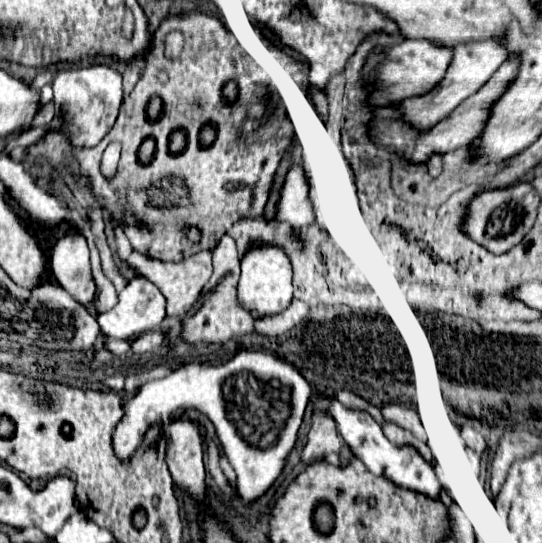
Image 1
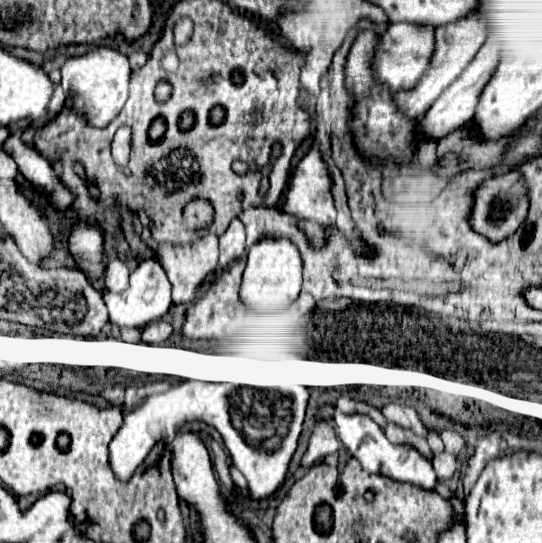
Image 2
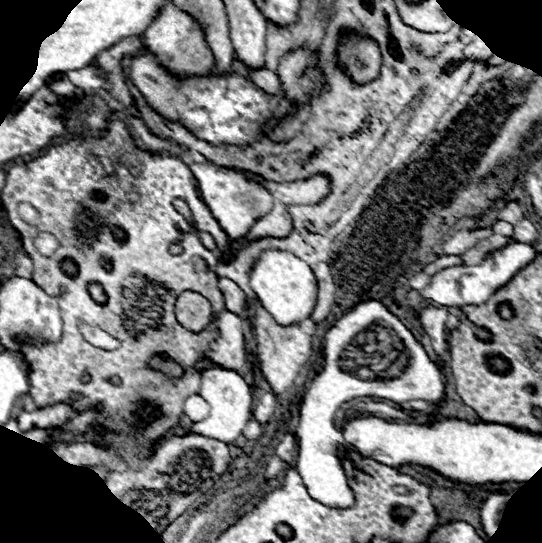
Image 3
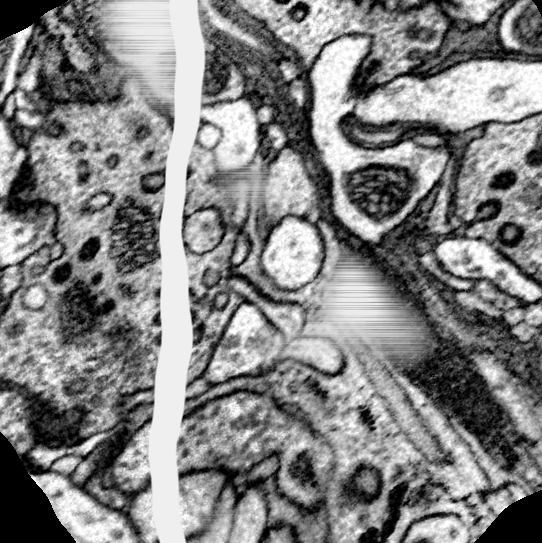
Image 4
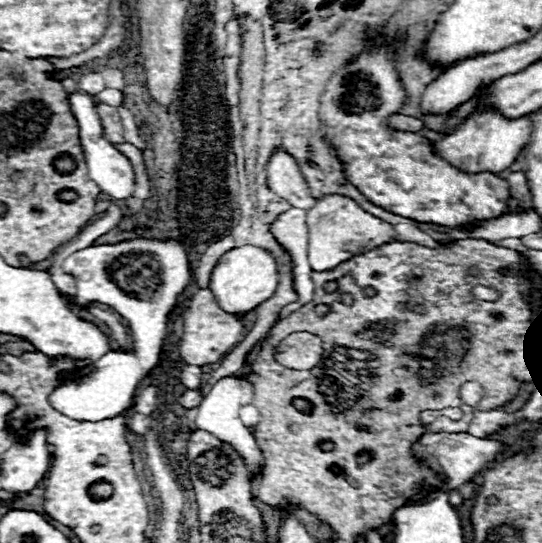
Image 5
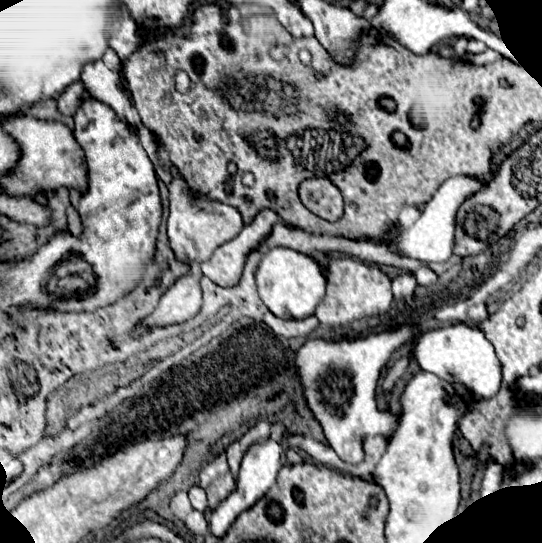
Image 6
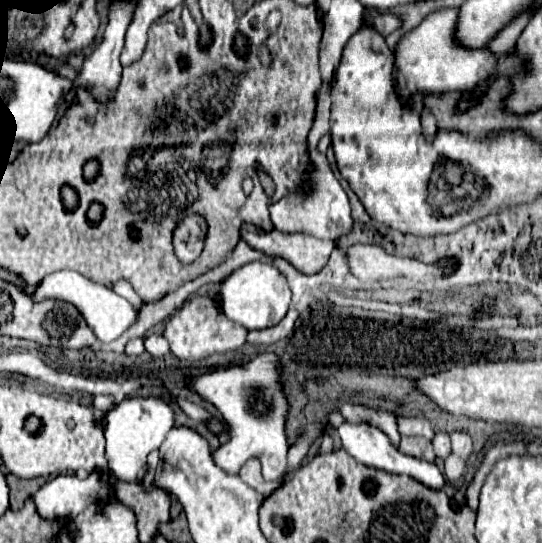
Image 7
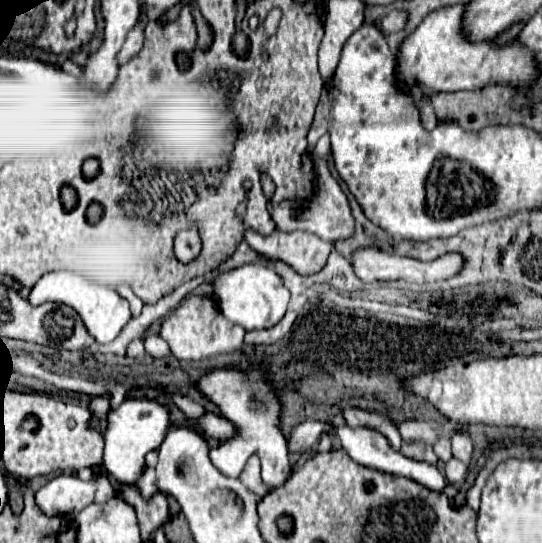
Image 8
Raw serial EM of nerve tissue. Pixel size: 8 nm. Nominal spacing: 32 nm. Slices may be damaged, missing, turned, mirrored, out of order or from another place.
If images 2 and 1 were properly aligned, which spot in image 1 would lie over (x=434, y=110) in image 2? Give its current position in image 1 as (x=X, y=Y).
(x=449, y=120)

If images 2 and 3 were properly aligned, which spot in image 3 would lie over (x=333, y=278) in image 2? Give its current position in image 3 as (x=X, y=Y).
(x=319, y=231)

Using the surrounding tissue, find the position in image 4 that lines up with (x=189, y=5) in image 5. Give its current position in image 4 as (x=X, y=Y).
(x=513, y=439)

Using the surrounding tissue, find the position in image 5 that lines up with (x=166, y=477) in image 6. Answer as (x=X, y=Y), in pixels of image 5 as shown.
(x=142, y=79)

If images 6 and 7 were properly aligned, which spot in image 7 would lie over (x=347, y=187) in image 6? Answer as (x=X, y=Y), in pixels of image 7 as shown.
(x=163, y=236)

